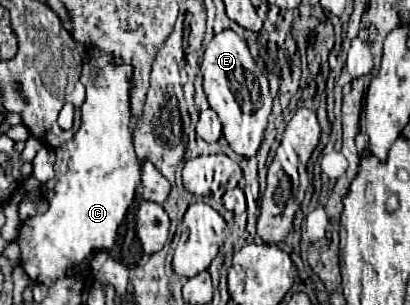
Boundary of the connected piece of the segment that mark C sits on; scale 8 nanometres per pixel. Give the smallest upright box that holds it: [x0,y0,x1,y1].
[17,46,141,286]

